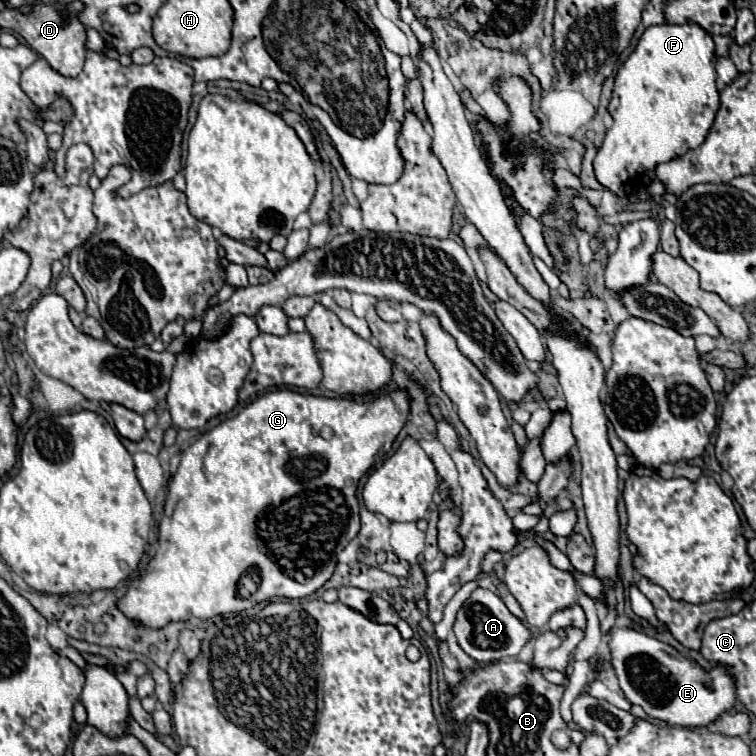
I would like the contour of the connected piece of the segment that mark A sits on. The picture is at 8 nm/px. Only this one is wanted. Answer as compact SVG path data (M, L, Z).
M482 587L472 591L472 595L466 599L462 609L458 611L456 623L454 623L454 633L458 637L458 645L478 663L516 655L522 649L522 645L528 641L528 637L534 635L532 629L528 629L520 619L516 619L506 609L506 605L502 603L502 599L498 595L494 595L492 591L482 589Z

